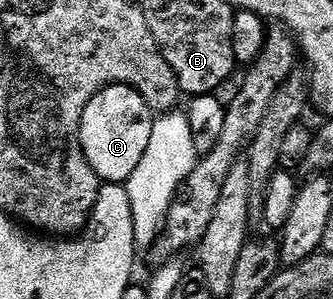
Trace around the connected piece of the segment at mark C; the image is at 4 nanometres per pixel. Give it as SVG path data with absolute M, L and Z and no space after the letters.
M110 85L101 89L88 107L84 107L82 122L78 125L80 152L90 164L91 174L103 183L124 183L136 171L148 142L152 139L152 127L156 120L148 103L135 89L127 85Z

